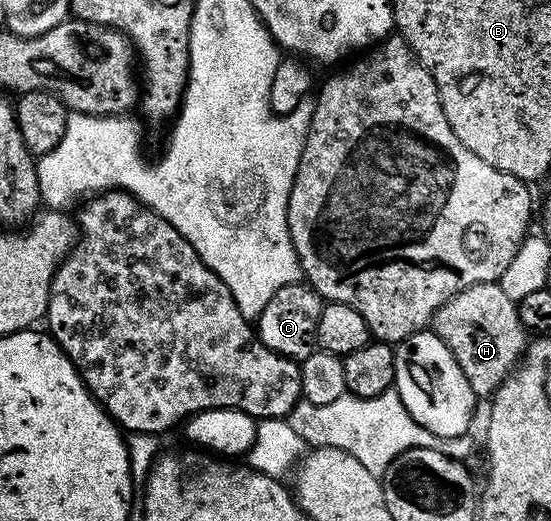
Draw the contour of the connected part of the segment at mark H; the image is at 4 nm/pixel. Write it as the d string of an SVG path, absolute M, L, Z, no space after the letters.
M498 282L468 286L468 290L448 298L448 302L434 309L432 331L448 346L460 370L464 370L464 378L468 378L468 386L472 386L474 395L478 398L493 397L495 390L506 381L510 371L521 361L522 353L526 351L528 343L528 333L518 317L516 301L508 298L508 294L504 294L501 283Z

